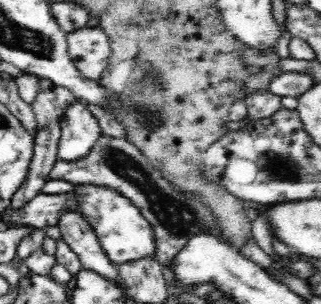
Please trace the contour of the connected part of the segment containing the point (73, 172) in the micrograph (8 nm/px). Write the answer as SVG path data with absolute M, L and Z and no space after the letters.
M103 132L97 138L91 153L81 161L65 162L57 160L49 179L71 180L74 184L102 184L114 188L121 195L131 200L135 207L151 222L155 234L155 260L167 274L172 268L172 262L177 253L197 235L208 233L221 243L230 245L225 236L219 218L205 201L193 200L192 193L179 189L177 185L167 181L125 138L117 138Z

